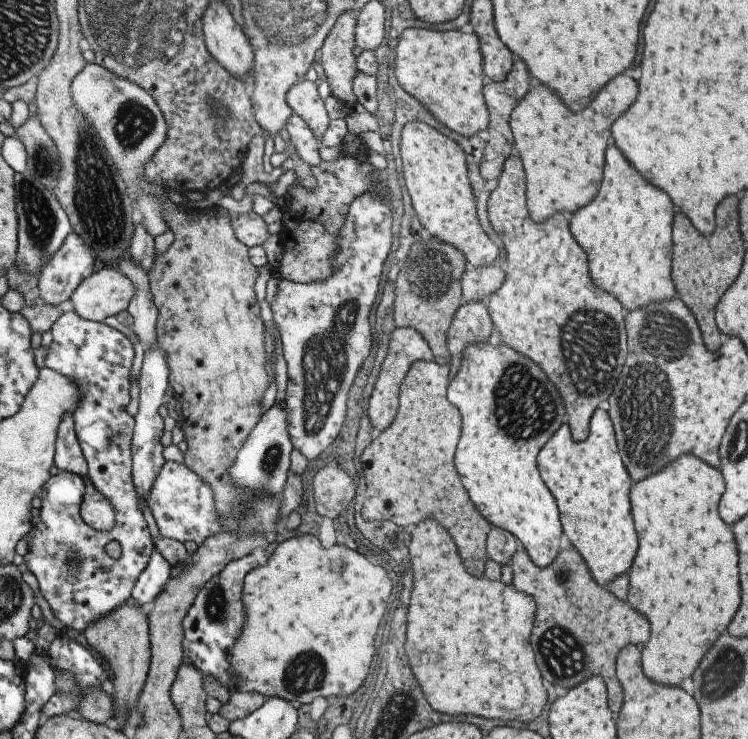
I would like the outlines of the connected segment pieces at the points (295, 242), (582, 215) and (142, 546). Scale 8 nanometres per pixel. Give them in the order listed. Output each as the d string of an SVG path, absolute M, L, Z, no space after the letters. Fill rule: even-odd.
M361 145L357 155L349 156L343 152L333 161L321 161L311 167L311 176L315 178L315 190L305 190L301 186L291 185L284 196L282 214L282 229L279 232L279 242L283 248L281 260L274 268L274 274L279 279L291 280L301 284L321 282L331 274L331 258L337 252L335 232L343 226L347 208L354 198L363 192L373 192L379 198L388 199L388 189L384 175L377 180L371 180L374 167L366 161L367 149Z
M607 146L605 150L605 166L599 184L599 192L595 198L571 214L569 230L575 242L585 250L589 258L589 274L597 286L611 292L623 308L637 310L641 306L649 306L653 302L671 300L676 296L673 281L671 280L672 266L672 232L671 218L673 206L665 192L657 190L655 186L647 184L639 172L627 164L621 152L615 146Z
M67 309L63 311L63 314L53 322L50 326L50 333L52 336L52 340L48 345L49 350L47 350L47 354L45 354L45 358L43 358L43 364L45 367L50 368L51 370L55 370L57 374L61 374L61 376L65 376L65 378L69 378L75 386L77 386L77 392L79 392L79 404L77 404L77 408L73 410L73 428L76 434L77 442L79 443L79 448L81 449L83 458L86 462L87 474L86 474L86 482L83 482L83 478L81 476L77 476L77 474L73 474L72 472L63 471L58 476L51 476L49 480L45 482L43 485L42 491L38 494L41 499L41 507L39 511L38 517L35 519L35 522L29 532L24 536L27 541L27 553L22 557L22 561L24 562L26 569L35 576L37 581L37 588L41 593L41 596L49 605L49 608L55 618L70 629L75 630L75 632L84 631L91 622L97 622L97 620L101 620L101 616L105 616L105 614L111 614L115 608L119 608L123 602L130 599L130 592L133 588L134 582L137 580L137 577L143 569L147 562L149 562L149 557L151 556L151 552L154 551L154 545L152 544L149 533L147 532L147 527L145 526L145 520L141 515L141 511L137 508L137 498L135 498L135 488L133 488L133 482L131 482L131 451L130 451L130 440L132 437L132 430L134 425L134 418L130 416L126 412L126 406L129 403L131 398L129 397L129 372L131 370L131 359L133 358L133 344L131 344L131 340L127 338L127 336L123 335L119 330L115 328L109 327L104 323L100 323L97 321L89 321L85 320L85 318L81 318L75 314L71 309ZM89 482L101 496L105 496L107 498L107 502L113 506L113 512L115 512L114 523L109 530L93 530L87 526L81 520L81 516L79 514L80 508L79 504L81 504L84 490L86 488L86 483ZM111 540L115 540L120 544L120 556L117 559L113 559L109 557L105 550L105 544L110 542Z

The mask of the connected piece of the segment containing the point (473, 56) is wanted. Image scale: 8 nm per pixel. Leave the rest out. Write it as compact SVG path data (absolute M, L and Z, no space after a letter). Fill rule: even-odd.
M405 28L399 34L394 48L394 75L397 84L435 120L465 138L487 128L488 112L482 95L482 58L475 34Z

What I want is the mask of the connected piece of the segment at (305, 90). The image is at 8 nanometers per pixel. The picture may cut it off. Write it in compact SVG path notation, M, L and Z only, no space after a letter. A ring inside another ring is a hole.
M306 79L295 83L287 90L285 102L292 114L297 114L320 141L330 119L317 92L317 85Z

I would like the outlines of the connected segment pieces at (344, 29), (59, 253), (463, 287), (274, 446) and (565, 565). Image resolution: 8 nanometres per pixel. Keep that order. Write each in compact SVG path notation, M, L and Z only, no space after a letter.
M347 10L335 19L319 50L319 63L324 70L330 94L350 110L356 102L352 91L353 76L357 74L356 58L351 53L357 12Z
M69 232L65 240L61 242L61 246L55 251L55 254L42 266L38 274L38 294L39 301L45 304L53 304L53 306L63 305L69 301L71 293L84 278L93 273L95 258L93 258L93 250L89 250L85 246L85 242L81 240L81 236L77 236L75 232Z
M467 264L461 274L460 291L463 302L485 302L503 284L504 270L495 264L473 268Z
M285 400L273 402L270 408L261 415L255 428L245 438L241 450L235 455L233 464L227 468L229 480L237 488L253 488L263 490L273 496L279 496L289 470L289 453L292 450L287 432L287 412L285 412Z
M573 547L559 551L545 568L535 566L523 549L517 550L511 556L510 567L510 585L517 592L531 596L535 603L531 648L541 676L551 684L570 689L592 676L600 676L606 686L611 714L619 712L621 686L616 679L614 660L627 644L643 644L649 638L645 616L617 600L608 588L599 586Z

